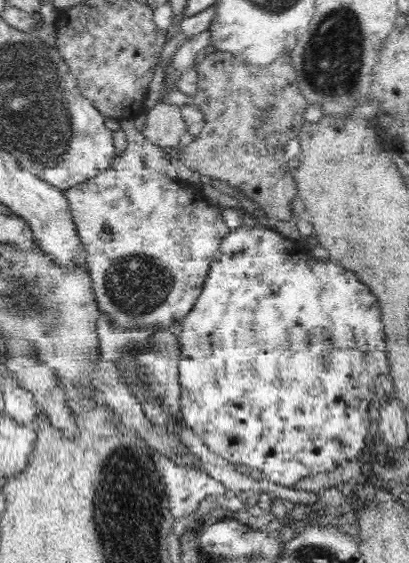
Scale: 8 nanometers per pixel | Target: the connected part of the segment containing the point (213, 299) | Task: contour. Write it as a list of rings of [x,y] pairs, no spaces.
[[[255,223],[242,224],[240,227],[230,230],[224,237],[220,244],[219,250],[216,252],[217,256],[212,260],[211,270],[209,270],[208,279],[204,283],[205,288],[201,292],[201,296],[197,298],[197,304],[193,306],[193,310],[187,314],[182,322],[182,332],[179,335],[179,344],[181,345],[181,362],[179,364],[179,382],[181,383],[181,414],[185,426],[190,431],[194,431],[203,443],[218,456],[224,460],[229,461],[235,465],[244,464],[251,468],[258,468],[265,471],[266,478],[270,481],[286,487],[289,489],[295,488],[296,483],[307,476],[319,476],[320,473],[336,473],[339,468],[357,461],[360,458],[361,448],[364,448],[369,432],[369,398],[371,394],[375,394],[376,383],[379,382],[379,376],[387,374],[388,362],[386,361],[386,348],[383,344],[385,336],[382,328],[380,312],[377,312],[377,302],[373,302],[373,294],[370,293],[368,286],[363,286],[359,282],[359,278],[355,274],[349,274],[350,270],[345,270],[342,266],[335,264],[332,260],[319,260],[314,258],[309,251],[302,252],[301,249],[295,250],[295,243],[285,235],[281,235],[272,226],[261,226]]]

